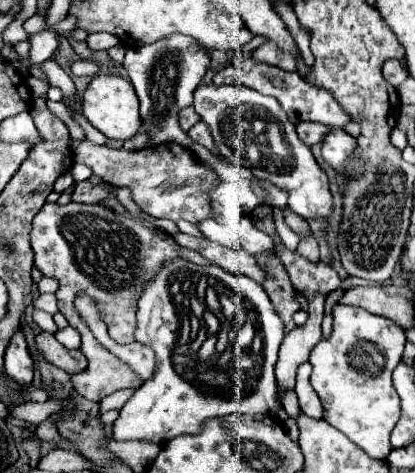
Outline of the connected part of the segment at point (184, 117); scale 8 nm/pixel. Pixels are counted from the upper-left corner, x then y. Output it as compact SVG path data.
M193 107L181 109L181 113L179 113L179 123L181 123L183 131L189 131L197 121L199 121L199 115L197 115L197 111L195 111Z

